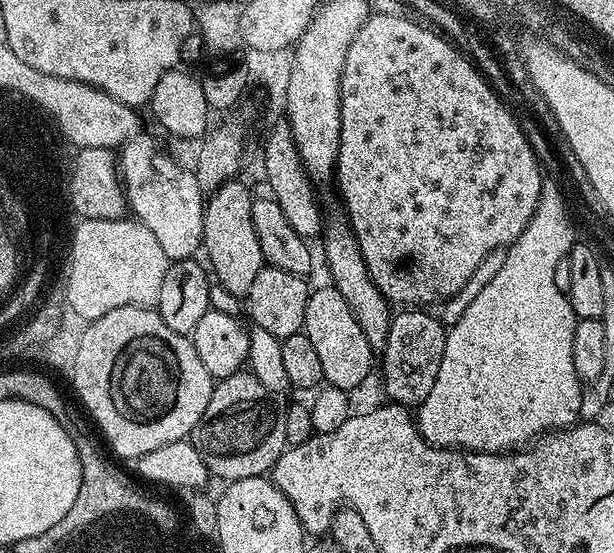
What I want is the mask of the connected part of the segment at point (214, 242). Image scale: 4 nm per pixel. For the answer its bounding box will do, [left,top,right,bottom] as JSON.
[201,182,264,297]

